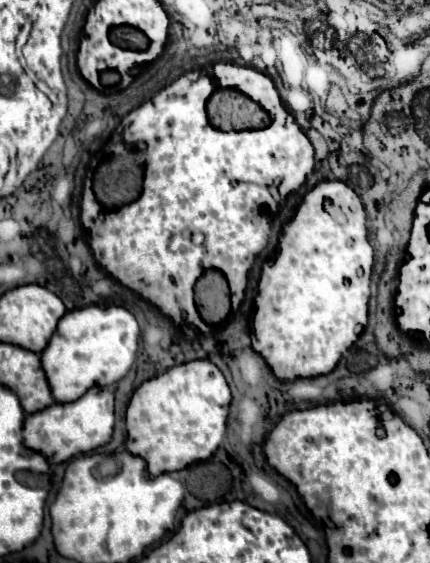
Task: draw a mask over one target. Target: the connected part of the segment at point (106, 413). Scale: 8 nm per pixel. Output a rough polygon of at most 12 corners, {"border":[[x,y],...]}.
{"border":[[114,388],[28,414],[24,444],[52,464],[112,440]]}

